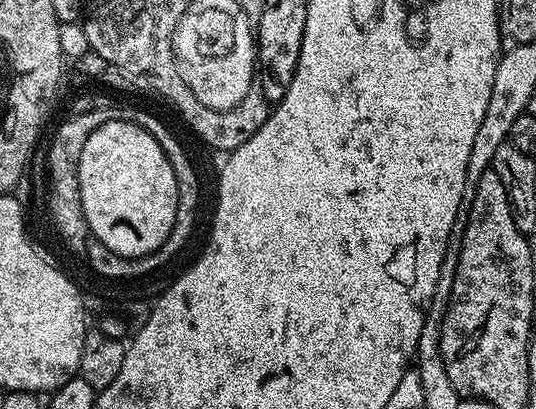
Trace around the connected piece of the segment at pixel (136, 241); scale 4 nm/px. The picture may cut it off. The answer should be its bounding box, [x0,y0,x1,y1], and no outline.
[75,122,177,258]

